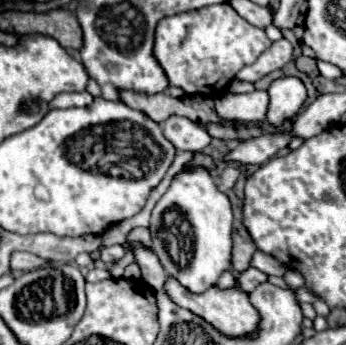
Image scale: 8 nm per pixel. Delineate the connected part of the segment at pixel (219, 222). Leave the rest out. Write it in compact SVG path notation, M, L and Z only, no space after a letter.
M185 168L179 172L151 214L153 252L165 272L183 288L201 294L217 284L225 270L231 270L231 202L221 194L203 168Z

